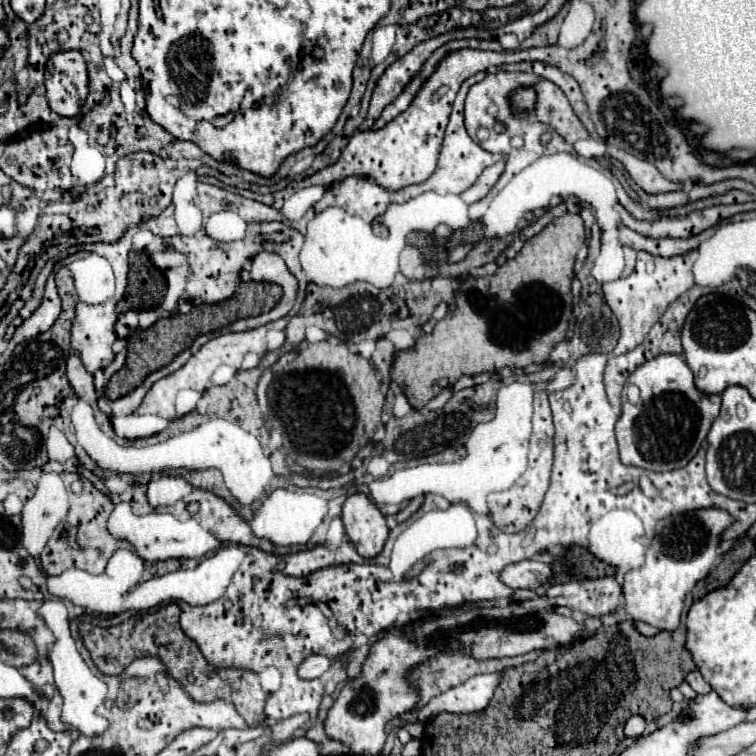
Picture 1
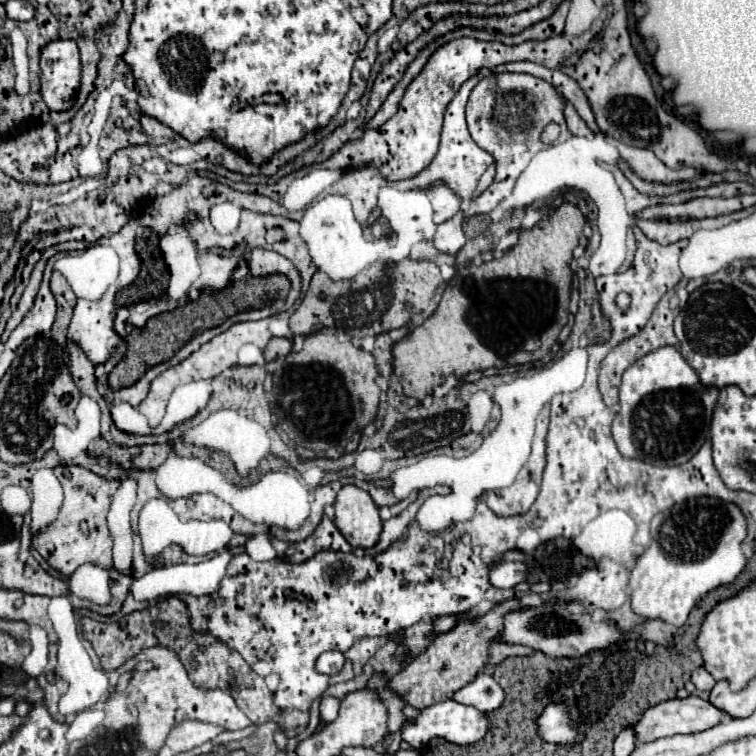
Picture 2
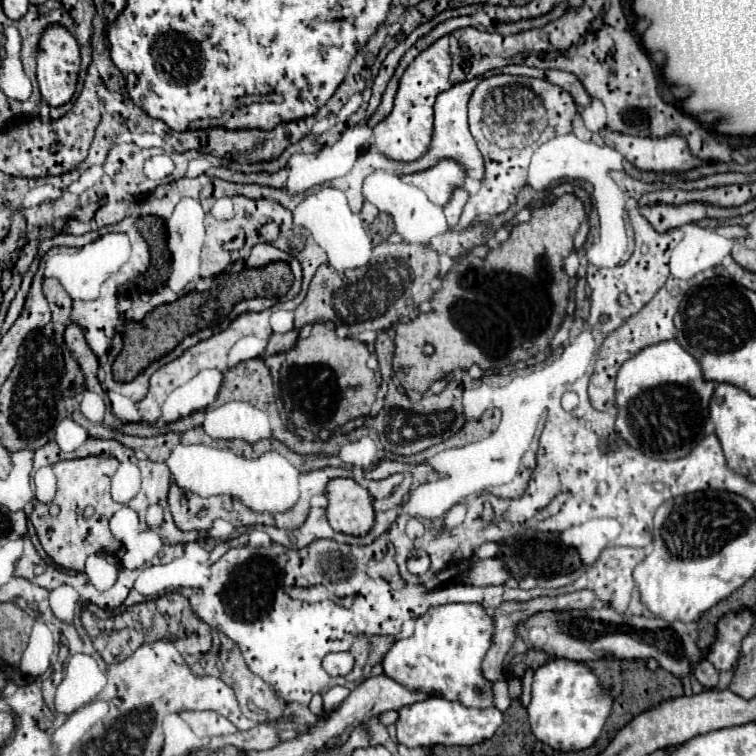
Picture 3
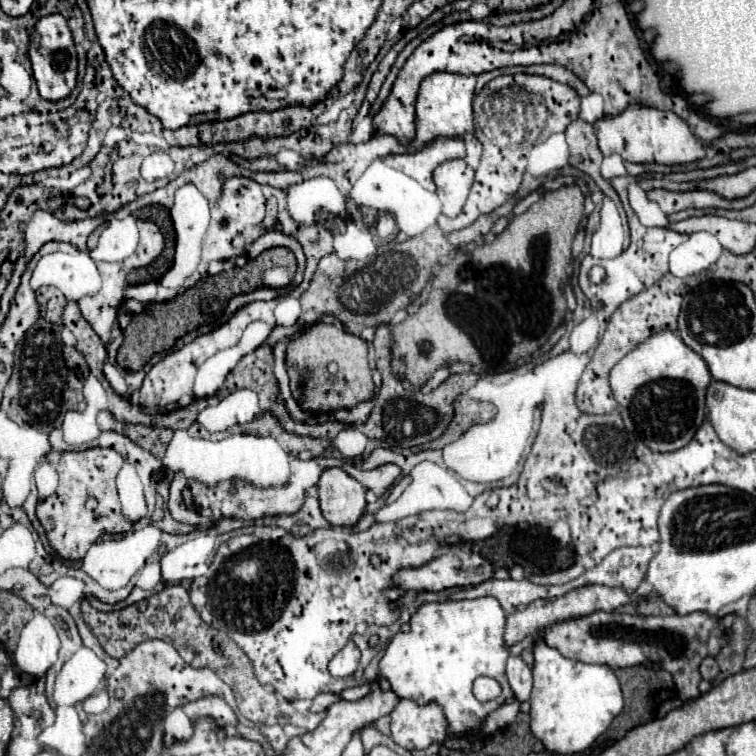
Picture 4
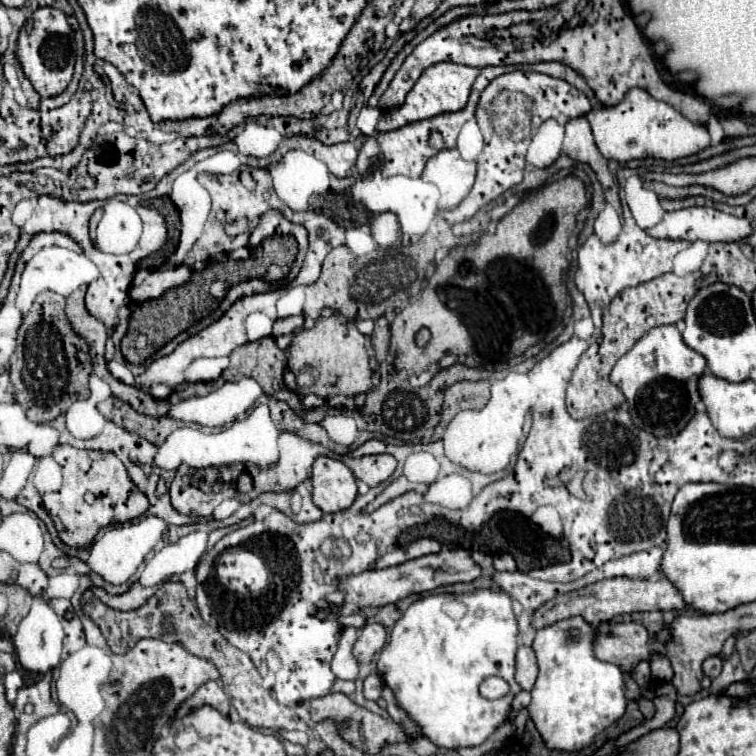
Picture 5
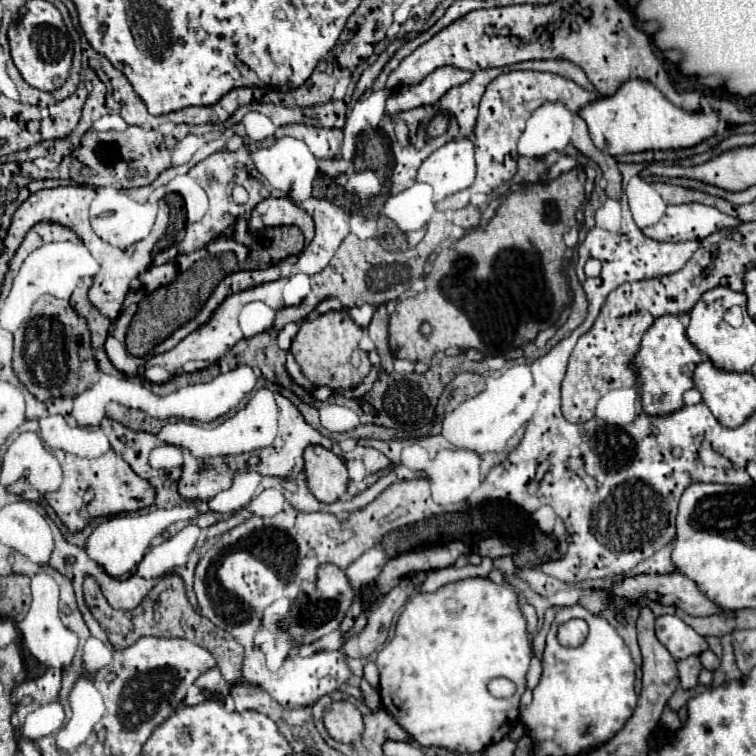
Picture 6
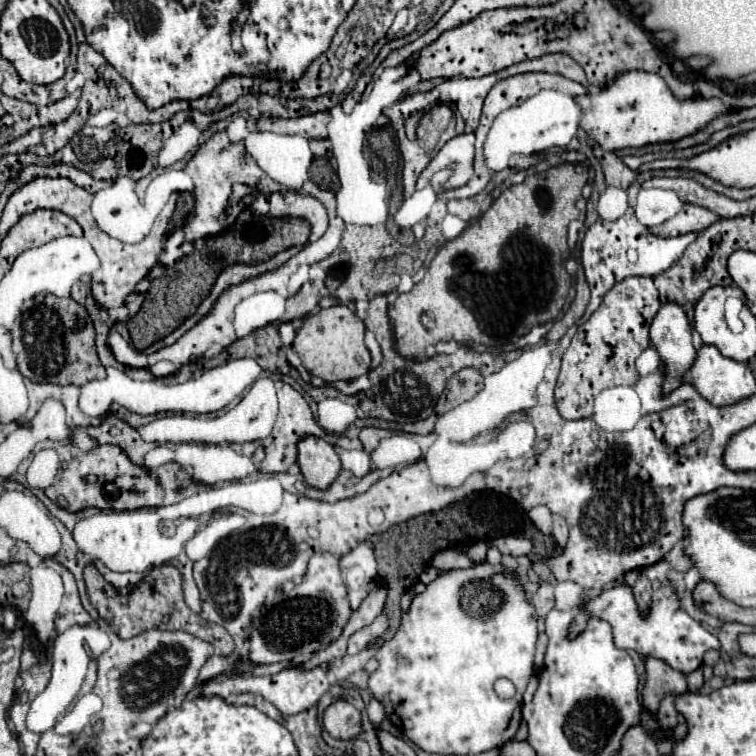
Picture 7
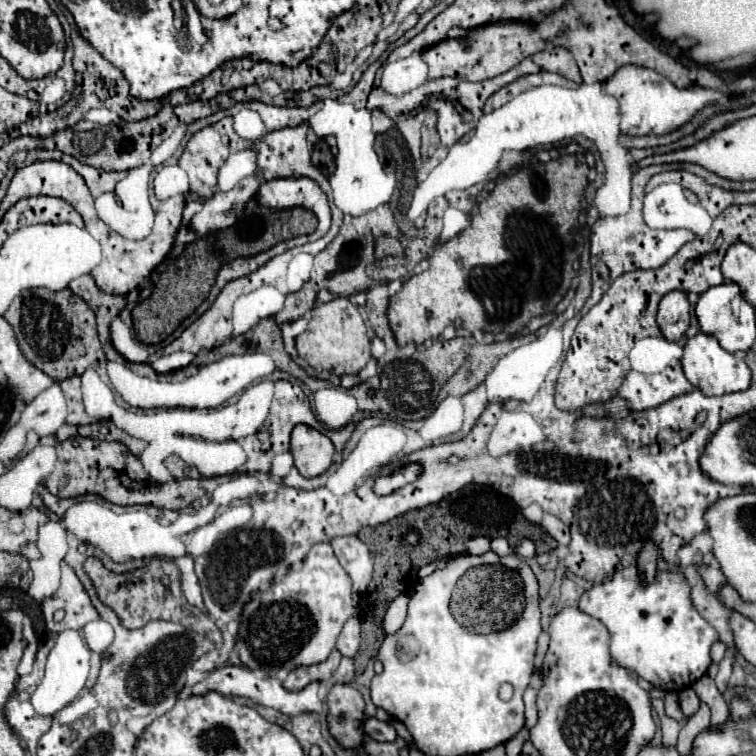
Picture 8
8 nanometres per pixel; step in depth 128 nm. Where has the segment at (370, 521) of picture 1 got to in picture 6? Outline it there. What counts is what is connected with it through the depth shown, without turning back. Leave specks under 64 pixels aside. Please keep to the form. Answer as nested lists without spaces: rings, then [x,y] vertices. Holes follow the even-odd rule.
[[[308,446],[304,452],[306,480],[316,500],[332,504],[348,488],[346,464],[322,446]]]

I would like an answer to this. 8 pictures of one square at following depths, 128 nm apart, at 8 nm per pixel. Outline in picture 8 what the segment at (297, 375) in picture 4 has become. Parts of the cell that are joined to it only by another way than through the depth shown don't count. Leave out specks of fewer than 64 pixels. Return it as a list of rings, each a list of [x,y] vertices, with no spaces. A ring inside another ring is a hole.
[[[334,298],[328,304],[314,306],[308,330],[296,338],[296,350],[298,356],[304,358],[314,370],[328,370],[338,376],[358,374],[372,358],[364,318],[360,316],[358,306],[352,304],[348,298]]]

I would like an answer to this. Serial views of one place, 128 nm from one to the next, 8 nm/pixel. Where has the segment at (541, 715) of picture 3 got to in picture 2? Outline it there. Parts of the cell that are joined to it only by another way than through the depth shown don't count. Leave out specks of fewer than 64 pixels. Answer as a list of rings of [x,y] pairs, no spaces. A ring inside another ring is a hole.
[[[564,702],[548,704],[544,708],[542,716],[538,718],[538,730],[540,736],[552,744],[576,744],[584,738],[576,724],[568,718]]]

